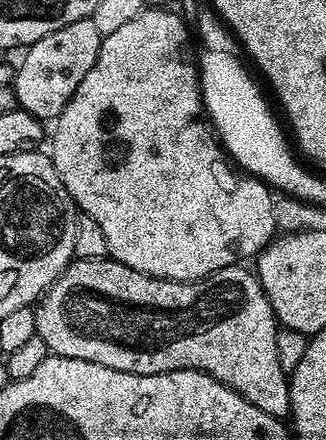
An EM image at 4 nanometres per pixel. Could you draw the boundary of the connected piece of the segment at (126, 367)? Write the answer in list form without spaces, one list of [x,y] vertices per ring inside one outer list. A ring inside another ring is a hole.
[[[112,258],[74,259],[36,301],[33,313],[36,336],[47,342],[54,356],[79,358],[140,376],[184,368],[199,370],[247,398],[251,406],[259,406],[259,410],[278,418],[289,416],[289,377],[283,366],[279,366],[277,317],[260,280],[245,266],[224,268],[198,280],[162,280],[159,276],[131,270],[131,266],[123,266]]]

